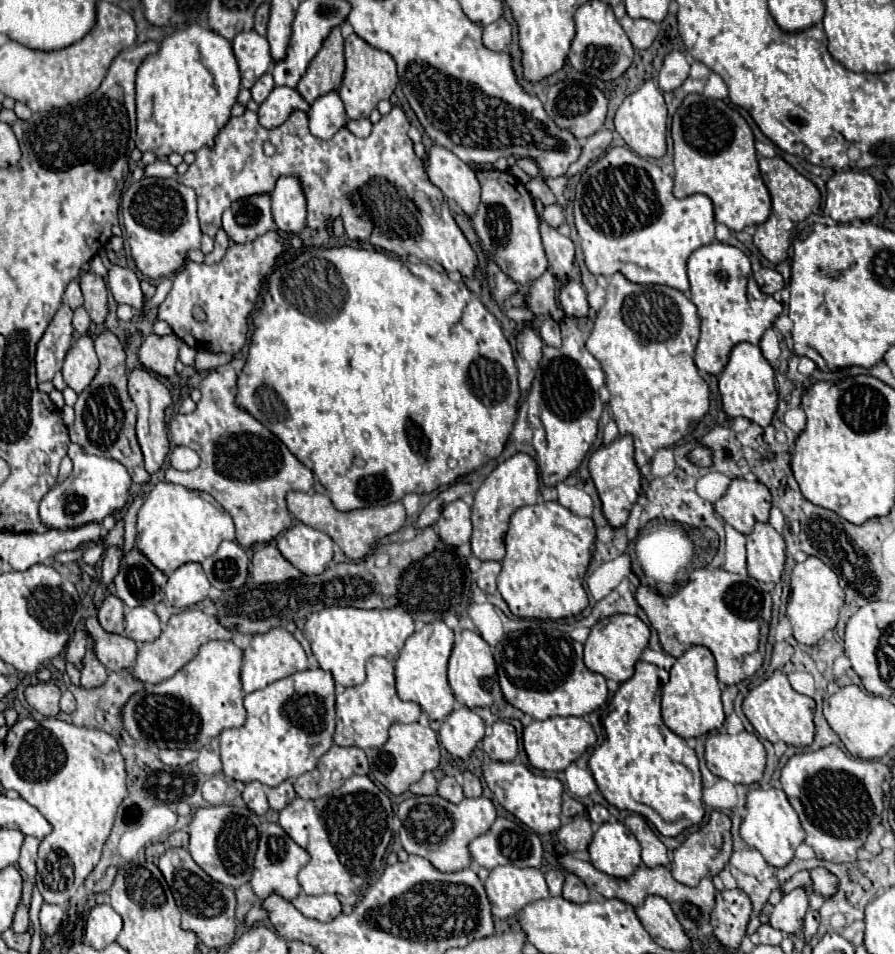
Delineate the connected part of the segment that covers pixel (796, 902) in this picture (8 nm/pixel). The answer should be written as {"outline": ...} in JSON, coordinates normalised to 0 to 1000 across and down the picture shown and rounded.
{"outline":[[[889,931],[876,937],[874,943],[860,956],[860,971],[878,979],[889,979],[898,971],[898,960],[903,954],[903,941],[898,931]]]}

